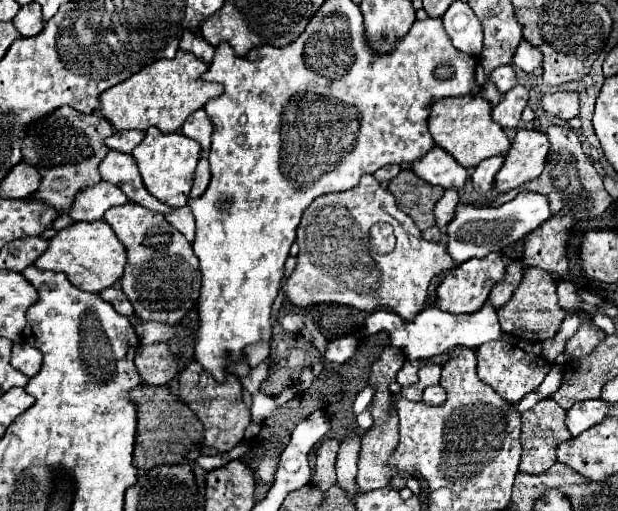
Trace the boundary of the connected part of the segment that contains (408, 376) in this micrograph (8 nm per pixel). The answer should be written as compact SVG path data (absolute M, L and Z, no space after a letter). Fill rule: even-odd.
M415 359L415 361L405 361L405 365L399 369L397 373L397 383L399 385L413 385L417 383L417 371L421 365L425 365L427 361L421 361L421 359Z

